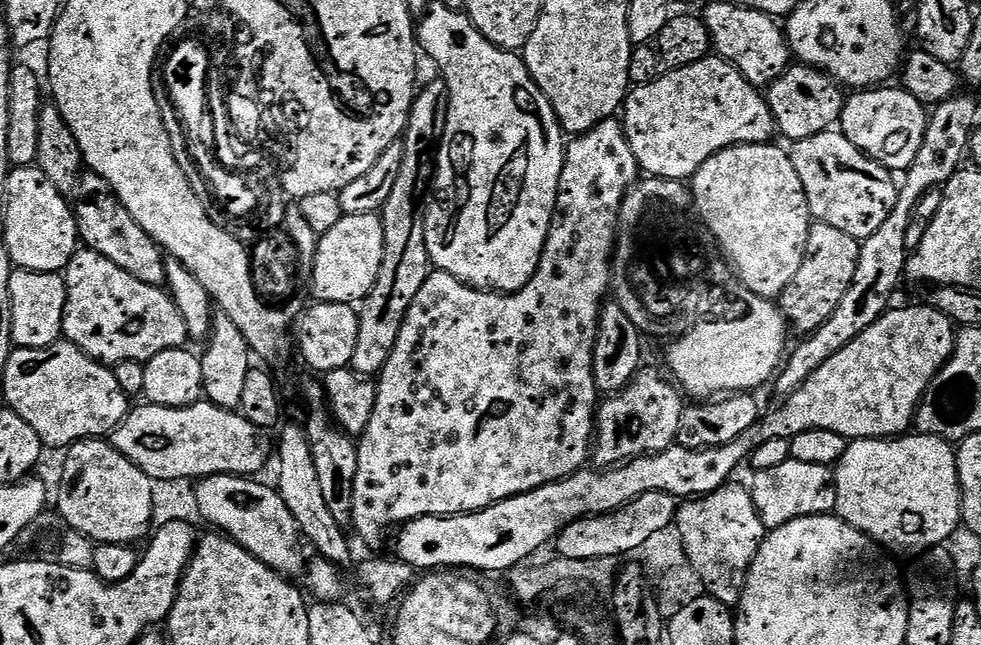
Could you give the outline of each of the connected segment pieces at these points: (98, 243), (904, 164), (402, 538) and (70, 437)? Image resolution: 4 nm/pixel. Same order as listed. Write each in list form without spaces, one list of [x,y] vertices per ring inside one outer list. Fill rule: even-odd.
[[[85,174],[80,177],[74,193],[74,211],[76,224],[80,227],[80,240],[102,253],[110,262],[122,266],[138,282],[146,282],[146,286],[164,288],[167,285],[166,256],[156,245],[154,238],[130,218],[130,210],[122,206],[122,202],[112,193],[112,187],[101,176]]]
[[[877,86],[871,90],[856,90],[845,99],[844,109],[838,121],[839,131],[844,133],[844,137],[858,150],[862,150],[872,160],[877,160],[883,168],[888,169],[893,174],[903,174],[908,167],[918,158],[918,150],[922,150],[924,135],[928,129],[930,119],[929,109],[914,94],[905,92],[903,87],[888,88],[892,86]]]
[[[925,306],[925,308],[896,308],[884,313],[878,318],[878,322],[874,322],[874,326],[867,328],[862,334],[858,334],[858,338],[854,338],[854,342],[850,342],[850,346],[846,346],[842,350],[838,350],[838,354],[834,354],[834,358],[830,358],[827,362],[822,362],[822,366],[818,366],[818,370],[814,370],[814,374],[810,376],[798,390],[794,390],[794,394],[783,397],[780,405],[773,410],[772,413],[765,415],[756,421],[756,424],[746,434],[742,434],[734,442],[723,444],[717,448],[681,448],[673,446],[662,450],[658,454],[650,454],[649,456],[639,456],[636,460],[629,460],[627,464],[617,464],[603,470],[595,470],[596,472],[588,472],[589,470],[581,470],[575,472],[572,476],[567,476],[564,480],[559,480],[553,484],[547,484],[541,488],[536,488],[532,492],[524,492],[520,496],[511,496],[510,499],[504,500],[501,504],[491,504],[489,508],[483,508],[480,512],[469,512],[458,516],[423,516],[417,520],[409,520],[395,533],[396,536],[396,552],[395,559],[400,563],[408,563],[416,570],[472,570],[468,568],[481,568],[484,572],[504,572],[515,569],[517,566],[523,565],[527,556],[535,554],[539,548],[544,548],[553,543],[564,528],[570,526],[571,523],[578,522],[580,519],[586,519],[588,516],[602,515],[607,512],[618,510],[620,507],[637,500],[639,496],[650,494],[651,492],[665,492],[675,498],[699,498],[708,496],[714,490],[718,490],[724,484],[729,483],[733,479],[732,476],[736,472],[736,467],[740,463],[747,461],[751,457],[753,450],[758,446],[762,446],[762,442],[770,442],[770,438],[786,438],[792,440],[798,434],[806,434],[806,430],[834,430],[838,434],[842,434],[844,439],[851,442],[853,440],[883,440],[885,438],[899,438],[913,427],[916,419],[916,412],[920,409],[920,400],[926,394],[926,390],[930,386],[930,382],[942,370],[942,366],[948,359],[952,357],[952,351],[956,345],[957,329],[954,327],[950,318],[946,318],[944,312],[939,312],[937,308]]]
[[[63,338],[50,346],[42,346],[41,348],[16,348],[8,356],[6,370],[2,373],[2,380],[4,380],[4,400],[8,403],[5,404],[7,411],[18,414],[18,418],[25,420],[38,433],[38,438],[43,442],[45,449],[48,450],[52,450],[52,448],[67,450],[80,440],[107,437],[128,417],[130,411],[130,397],[122,390],[122,386],[118,386],[118,378],[114,378],[112,368],[107,364],[99,364],[94,358],[82,354],[82,350],[78,350],[78,346],[74,346],[69,340]]]

